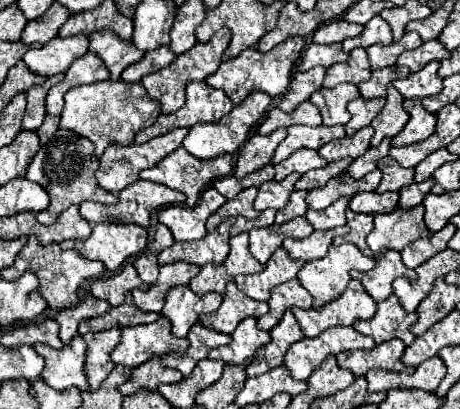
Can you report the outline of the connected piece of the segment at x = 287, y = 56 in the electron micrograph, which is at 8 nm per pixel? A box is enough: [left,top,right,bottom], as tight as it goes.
[206,37,304,105]

